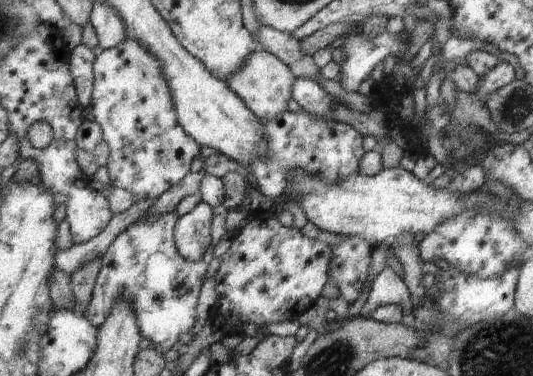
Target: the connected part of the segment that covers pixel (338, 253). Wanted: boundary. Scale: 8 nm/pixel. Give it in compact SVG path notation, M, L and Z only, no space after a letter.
M341 234L339 237L338 243L335 245L330 245L332 247L333 259L331 263L331 267L329 267L329 275L331 275L331 281L333 281L333 285L337 289L339 293L339 297L343 297L346 299L349 305L352 305L356 299L361 295L361 289L369 289L363 288L365 281L367 281L367 277L369 277L369 265L371 265L371 253L374 248L369 247L369 243L365 241L365 239L361 239L361 235L346 235Z

